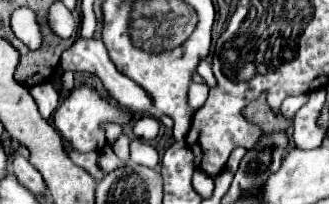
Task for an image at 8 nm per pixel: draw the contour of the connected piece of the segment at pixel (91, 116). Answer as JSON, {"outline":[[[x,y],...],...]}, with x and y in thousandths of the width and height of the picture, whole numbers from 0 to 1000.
{"outline":[[[240,426],[240,436],[222,436],[210,456],[210,475],[198,475],[185,495],[185,515],[173,525],[173,544],[161,564],[161,613],[185,652],[185,672],[216,701],[222,730],[234,730],[246,750],[264,750],[264,740],[307,740],[313,711],[319,711],[319,652],[301,632],[307,603],[343,593],[343,603],[377,613],[398,598],[404,574],[407,564],[392,544],[331,500],[328,475],[307,480],[283,436]]]}

